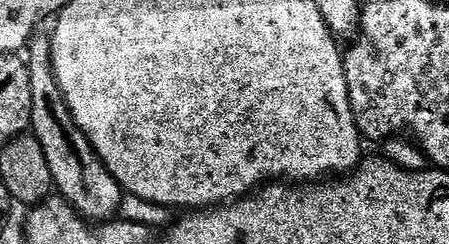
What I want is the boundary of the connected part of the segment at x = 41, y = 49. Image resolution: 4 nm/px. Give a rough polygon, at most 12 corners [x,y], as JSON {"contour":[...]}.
{"contour":[[52,25],[27,46],[31,125],[52,185],[80,218],[101,222],[120,195],[91,190],[51,110]]}

